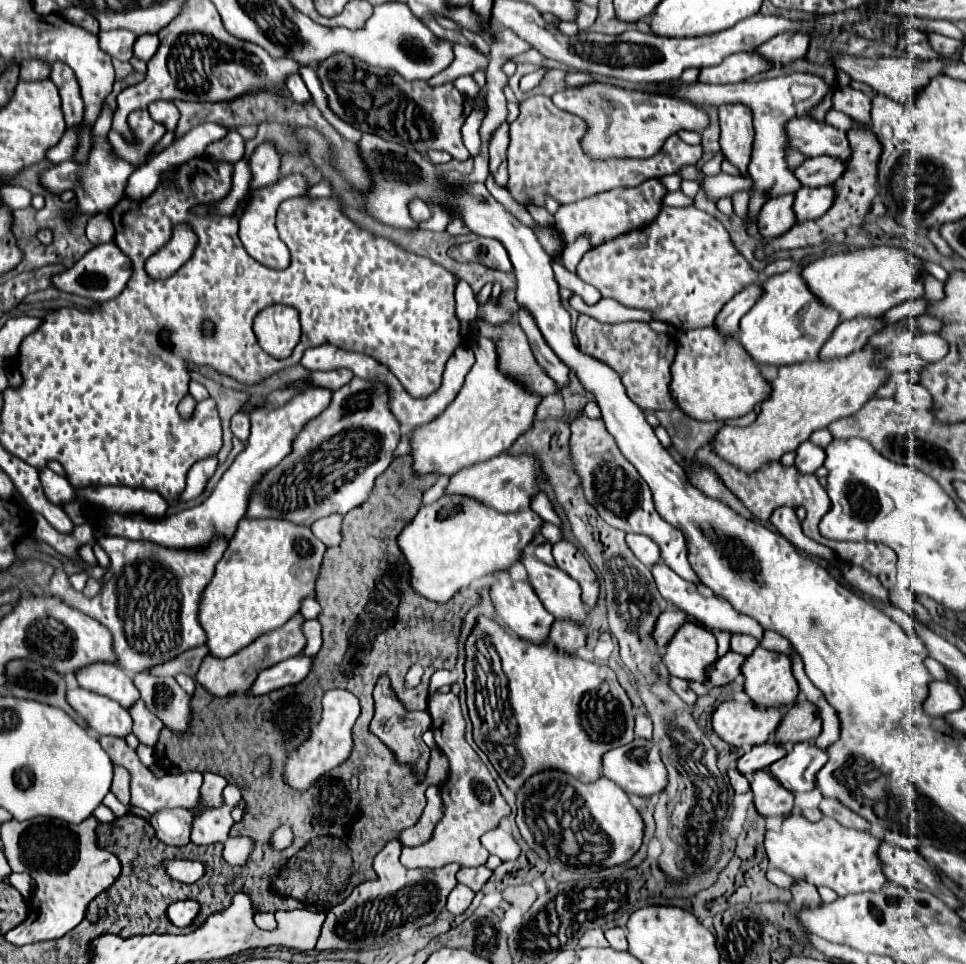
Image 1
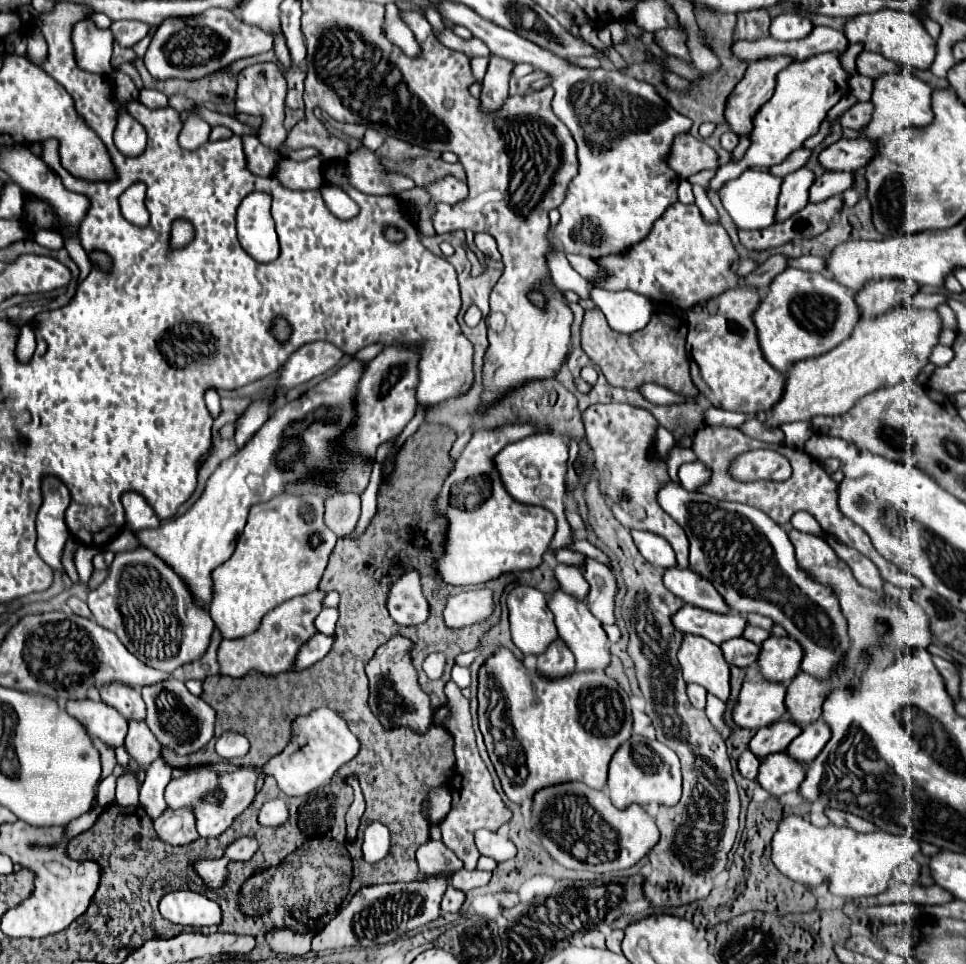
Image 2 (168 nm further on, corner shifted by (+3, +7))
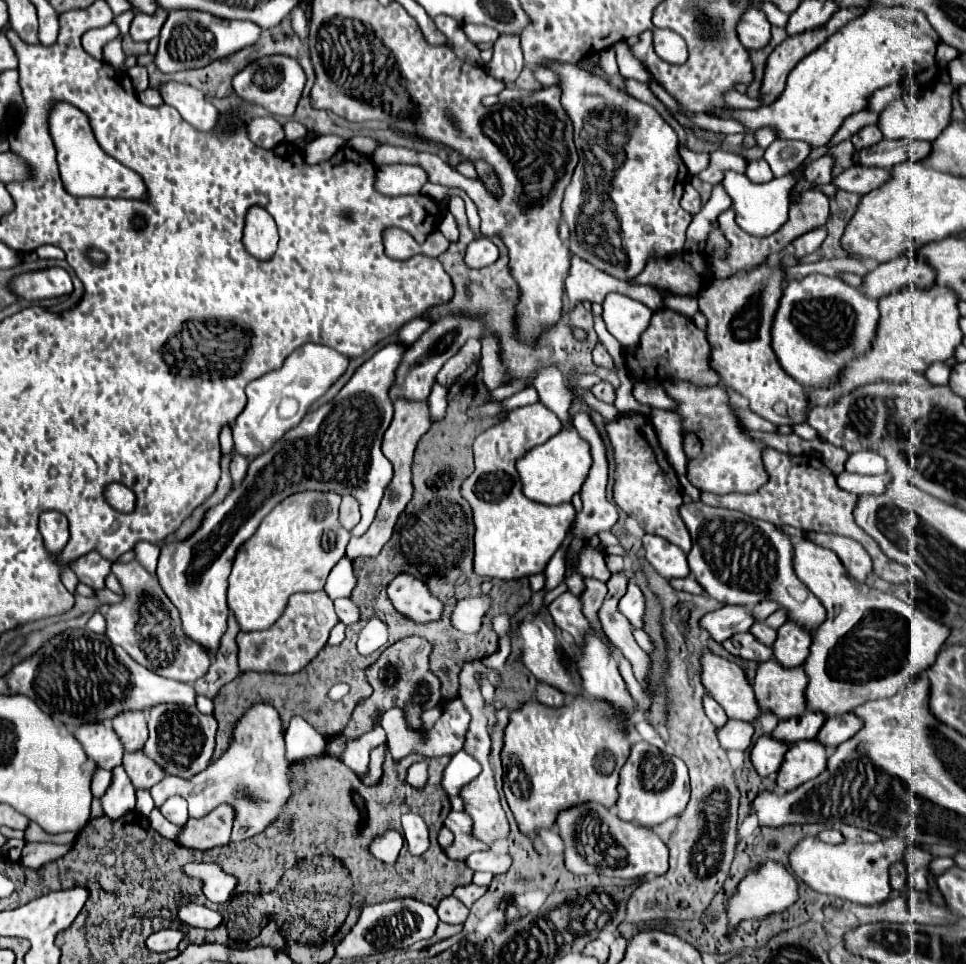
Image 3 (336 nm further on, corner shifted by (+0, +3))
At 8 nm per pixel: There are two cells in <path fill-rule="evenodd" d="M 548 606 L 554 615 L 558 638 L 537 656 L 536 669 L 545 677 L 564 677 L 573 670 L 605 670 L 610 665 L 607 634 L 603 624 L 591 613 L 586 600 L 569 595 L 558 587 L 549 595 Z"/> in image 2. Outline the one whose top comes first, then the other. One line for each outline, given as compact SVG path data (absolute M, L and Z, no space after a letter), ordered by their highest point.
M554 588L549 595L548 606L554 615L558 638L571 649L576 659L576 670L605 670L610 665L609 642L603 624L591 613L586 600L565 593L563 589Z
M561 638L555 639L537 656L536 664L536 669L545 677L564 677L576 670L575 656Z

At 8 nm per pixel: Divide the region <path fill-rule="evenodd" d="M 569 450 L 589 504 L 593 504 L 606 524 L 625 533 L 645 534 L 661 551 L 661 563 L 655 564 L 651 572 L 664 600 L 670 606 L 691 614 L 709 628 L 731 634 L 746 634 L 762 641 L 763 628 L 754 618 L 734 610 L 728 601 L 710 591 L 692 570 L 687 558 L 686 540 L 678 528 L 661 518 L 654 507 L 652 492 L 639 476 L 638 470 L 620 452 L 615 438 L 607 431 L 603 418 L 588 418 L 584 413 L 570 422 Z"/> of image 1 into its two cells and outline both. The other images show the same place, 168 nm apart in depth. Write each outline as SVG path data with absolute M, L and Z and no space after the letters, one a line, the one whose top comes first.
M584 413L570 422L569 450L589 504L593 504L606 524L625 533L645 534L661 551L661 563L688 582L701 584L687 558L686 540L678 528L661 518L654 507L652 492L638 470L620 452L615 438L607 431L603 418L588 418Z
M664 563L655 564L651 572L660 595L669 602L670 606L691 614L709 628L730 632L733 635L746 634L762 641L763 628L760 623L754 621L754 618L750 618L750 616L736 612L728 601L722 599L722 596L718 596L714 591L710 591L710 588L707 588L705 584L694 584L694 582L684 580Z

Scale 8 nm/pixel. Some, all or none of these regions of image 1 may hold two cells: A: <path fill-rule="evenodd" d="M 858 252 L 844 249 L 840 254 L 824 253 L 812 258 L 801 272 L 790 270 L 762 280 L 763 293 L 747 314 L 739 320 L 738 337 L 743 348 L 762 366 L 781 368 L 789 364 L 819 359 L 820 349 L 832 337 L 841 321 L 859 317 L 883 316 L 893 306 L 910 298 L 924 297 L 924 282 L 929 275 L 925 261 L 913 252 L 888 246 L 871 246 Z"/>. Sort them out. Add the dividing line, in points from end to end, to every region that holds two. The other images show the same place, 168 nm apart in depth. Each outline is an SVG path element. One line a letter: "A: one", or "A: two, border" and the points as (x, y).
A: two, border (801, 272), (806, 286), (827, 306), (834, 308), (841, 320)

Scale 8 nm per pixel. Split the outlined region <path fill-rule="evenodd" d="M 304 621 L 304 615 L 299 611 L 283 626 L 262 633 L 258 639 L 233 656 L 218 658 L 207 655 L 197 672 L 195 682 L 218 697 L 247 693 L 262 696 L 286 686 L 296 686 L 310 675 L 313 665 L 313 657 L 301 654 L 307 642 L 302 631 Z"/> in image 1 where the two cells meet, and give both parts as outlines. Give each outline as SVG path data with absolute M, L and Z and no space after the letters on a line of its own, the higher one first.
M299 611L283 626L262 633L258 639L252 641L251 644L233 656L218 658L207 655L202 661L199 672L197 672L195 682L206 688L206 691L211 692L213 696L225 697L249 693L249 688L252 687L260 672L302 652L307 642L302 631L304 621L304 615Z
M301 653L291 656L260 672L252 687L249 688L249 693L253 696L262 696L286 686L296 686L310 675L312 665L311 656Z

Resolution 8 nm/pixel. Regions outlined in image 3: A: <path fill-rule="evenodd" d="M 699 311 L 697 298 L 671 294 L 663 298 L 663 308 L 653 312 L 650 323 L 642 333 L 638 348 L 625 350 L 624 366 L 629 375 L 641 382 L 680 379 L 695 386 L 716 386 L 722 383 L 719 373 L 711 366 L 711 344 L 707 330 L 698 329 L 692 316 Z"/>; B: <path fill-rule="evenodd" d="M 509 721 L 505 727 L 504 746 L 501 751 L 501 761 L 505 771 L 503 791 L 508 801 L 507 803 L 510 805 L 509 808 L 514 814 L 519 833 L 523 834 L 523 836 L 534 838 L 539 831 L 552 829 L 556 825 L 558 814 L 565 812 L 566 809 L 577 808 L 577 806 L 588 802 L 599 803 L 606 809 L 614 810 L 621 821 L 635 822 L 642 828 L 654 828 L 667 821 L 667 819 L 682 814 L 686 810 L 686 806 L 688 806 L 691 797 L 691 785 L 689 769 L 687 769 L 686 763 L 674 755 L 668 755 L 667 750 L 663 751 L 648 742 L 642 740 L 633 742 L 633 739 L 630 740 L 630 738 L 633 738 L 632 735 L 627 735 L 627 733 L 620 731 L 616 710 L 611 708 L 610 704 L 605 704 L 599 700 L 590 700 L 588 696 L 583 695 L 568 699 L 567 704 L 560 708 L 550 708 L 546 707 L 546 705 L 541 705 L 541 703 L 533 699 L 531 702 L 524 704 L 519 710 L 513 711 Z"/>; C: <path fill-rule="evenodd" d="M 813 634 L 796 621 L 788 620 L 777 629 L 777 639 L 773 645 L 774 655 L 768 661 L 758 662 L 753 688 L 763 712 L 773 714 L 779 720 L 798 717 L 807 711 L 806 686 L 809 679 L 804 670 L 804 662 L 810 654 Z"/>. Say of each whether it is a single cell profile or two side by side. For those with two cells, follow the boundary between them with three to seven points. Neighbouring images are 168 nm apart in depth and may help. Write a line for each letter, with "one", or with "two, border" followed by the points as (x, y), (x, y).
A: two, border (663, 308), (672, 308), (690, 317)
B: two, border (633, 742), (630, 745), (628, 756), (618, 771), (616, 785), (618, 795), (614, 809)
C: two, border (773, 657), (787, 667), (802, 666)

